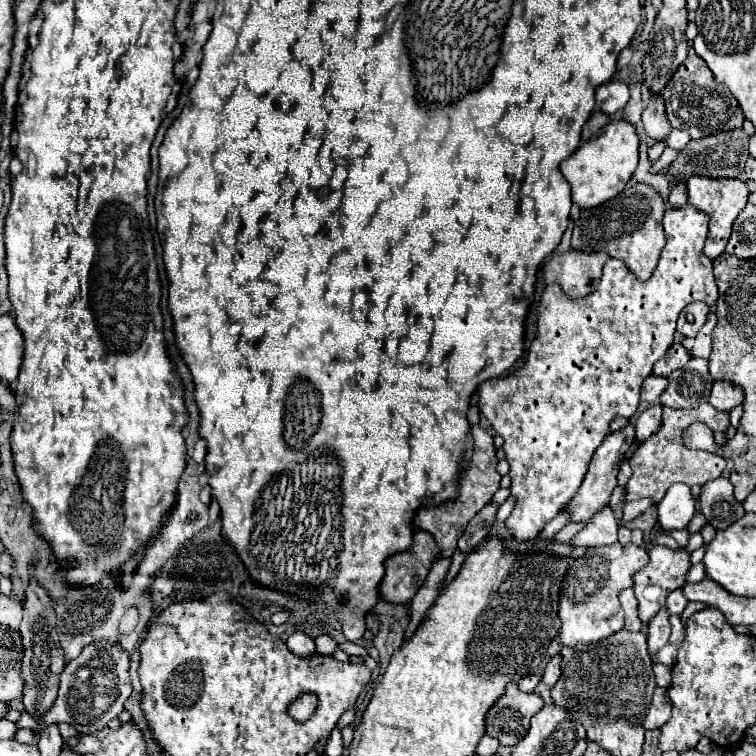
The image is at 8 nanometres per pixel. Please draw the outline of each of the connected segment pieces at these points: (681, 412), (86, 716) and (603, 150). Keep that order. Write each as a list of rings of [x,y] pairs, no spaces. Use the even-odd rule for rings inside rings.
[[[704,403],[696,409],[670,409],[670,407],[662,407],[662,409],[664,409],[664,419],[662,419],[660,431],[654,433],[650,439],[646,439],[630,459],[632,477],[624,487],[626,501],[648,497],[658,505],[672,483],[680,481],[680,483],[686,483],[688,487],[692,487],[692,485],[702,487],[704,483],[718,479],[722,475],[722,471],[726,469],[724,457],[718,457],[718,455],[708,453],[708,451],[696,451],[696,449],[684,447],[682,431],[694,421],[706,423],[713,431],[715,443],[718,446],[723,446],[728,441],[726,437],[726,429],[730,427],[730,415],[728,413],[714,409],[710,403]]]
[[[108,641],[94,643],[82,651],[82,655],[70,661],[60,675],[60,689],[54,703],[54,709],[44,716],[42,721],[34,719],[29,713],[23,712],[15,722],[18,729],[29,728],[41,730],[52,723],[68,723],[78,733],[96,733],[108,725],[110,719],[116,719],[124,709],[126,699],[132,693],[130,685],[130,657],[118,645],[108,645]]]
[[[620,119],[610,121],[596,139],[582,143],[574,155],[560,163],[560,171],[572,187],[572,203],[580,209],[594,209],[622,193],[638,165],[638,133],[636,129]]]

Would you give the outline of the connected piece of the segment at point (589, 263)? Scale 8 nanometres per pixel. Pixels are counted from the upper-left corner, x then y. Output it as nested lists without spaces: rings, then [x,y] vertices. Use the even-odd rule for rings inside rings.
[[[566,251],[562,255],[554,255],[542,273],[548,273],[548,281],[558,281],[562,291],[570,297],[584,297],[592,293],[602,277],[602,267],[610,259],[606,251],[598,253],[582,253],[582,251]]]

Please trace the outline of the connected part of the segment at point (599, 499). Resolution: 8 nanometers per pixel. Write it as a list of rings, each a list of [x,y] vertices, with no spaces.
[[[628,423],[624,429],[620,429],[620,431],[616,431],[616,433],[610,433],[610,435],[604,439],[604,443],[596,449],[596,453],[594,453],[594,457],[592,457],[592,461],[590,461],[588,473],[586,473],[586,477],[584,477],[584,481],[582,481],[582,485],[580,485],[580,489],[578,489],[578,493],[576,493],[576,497],[572,499],[572,505],[566,507],[566,511],[572,513],[572,523],[578,523],[578,521],[584,521],[584,523],[586,523],[586,521],[590,521],[604,505],[608,505],[610,495],[612,495],[612,491],[614,491],[614,487],[616,487],[618,469],[620,469],[620,465],[622,465],[622,461],[624,461],[624,453],[628,451],[628,447],[630,447],[632,441],[634,441],[634,435],[636,435],[634,425]]]

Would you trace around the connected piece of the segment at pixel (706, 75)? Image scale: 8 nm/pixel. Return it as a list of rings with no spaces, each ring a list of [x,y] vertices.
[[[690,47],[686,61],[680,65],[680,69],[670,79],[670,85],[666,87],[666,93],[662,95],[666,105],[666,117],[674,129],[686,129],[692,139],[708,137],[714,133],[720,133],[724,129],[736,129],[742,127],[744,113],[734,101],[732,93],[726,85],[718,83],[708,69],[708,65],[696,55],[696,51]]]

